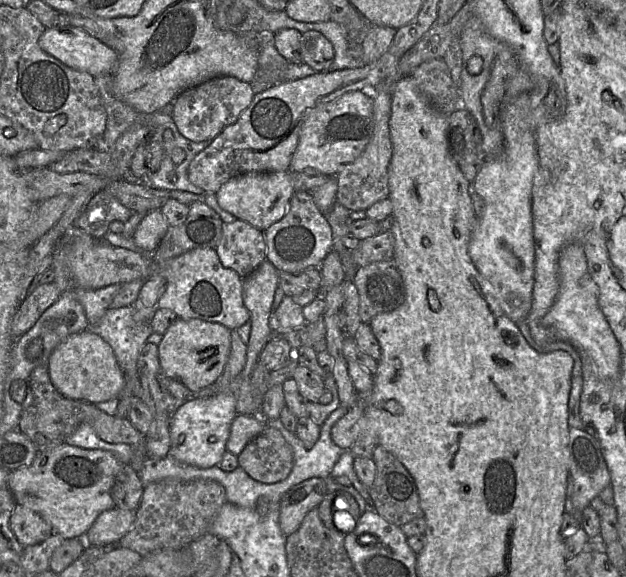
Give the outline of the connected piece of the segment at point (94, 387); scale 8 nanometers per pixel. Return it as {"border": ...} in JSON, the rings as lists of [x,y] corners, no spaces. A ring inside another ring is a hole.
{"border":[[[90,329],[72,334],[57,345],[48,358],[51,382],[63,396],[90,403],[100,403],[118,397],[125,378],[110,345]]]}

